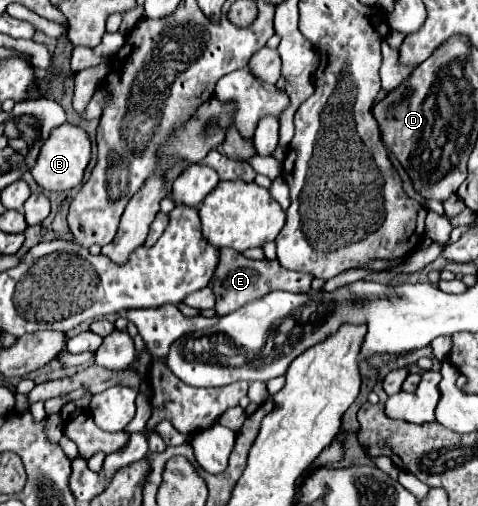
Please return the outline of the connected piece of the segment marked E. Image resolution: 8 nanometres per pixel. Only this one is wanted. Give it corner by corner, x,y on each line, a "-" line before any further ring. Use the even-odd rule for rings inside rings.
222,248
220,250
220,264
218,264
218,270
216,270
216,274
214,274
212,282
210,282
210,288
216,294
216,312
220,316
224,316
224,314
230,314
230,312
238,310
246,302
258,300
258,298
266,296
268,292
274,292
274,290
308,292
310,282
312,282
310,274
290,272
290,270
282,268
278,260
266,260
266,258
264,260
248,260
236,250

